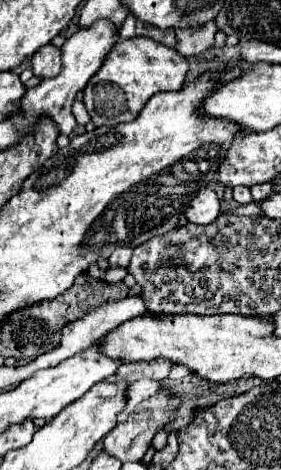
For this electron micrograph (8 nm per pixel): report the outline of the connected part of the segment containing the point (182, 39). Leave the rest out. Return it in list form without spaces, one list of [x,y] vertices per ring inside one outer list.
[[[208,21],[206,25],[200,27],[188,27],[188,29],[176,29],[176,37],[178,37],[178,47],[176,51],[184,57],[192,57],[192,55],[200,55],[206,49],[210,49],[214,45],[214,33],[216,33],[216,23]]]

